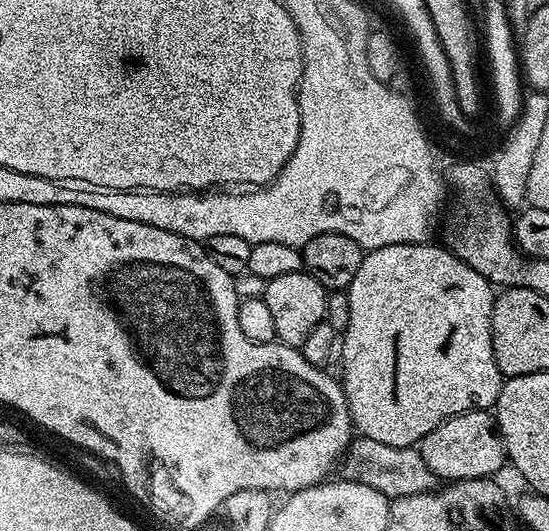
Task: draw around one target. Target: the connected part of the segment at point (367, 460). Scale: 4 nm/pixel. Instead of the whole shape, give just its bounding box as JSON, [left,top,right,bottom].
[340,437,440,499]

